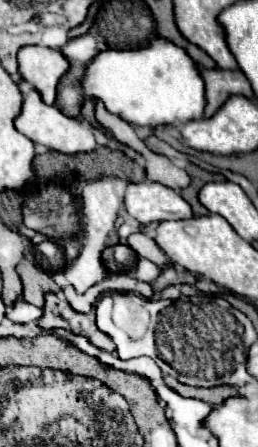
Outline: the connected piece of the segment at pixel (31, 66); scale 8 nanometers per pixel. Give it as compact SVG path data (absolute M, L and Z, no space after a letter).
M28 45L18 51L18 71L42 95L46 105L54 105L56 85L68 71L68 61L58 49Z

